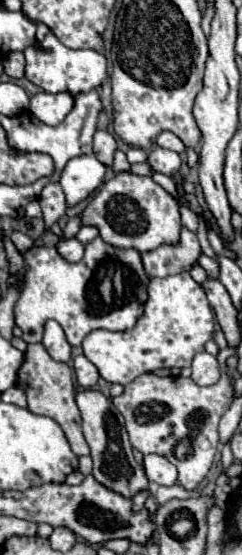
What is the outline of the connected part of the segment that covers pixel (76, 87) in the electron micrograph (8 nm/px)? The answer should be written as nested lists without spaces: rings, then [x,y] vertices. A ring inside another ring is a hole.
[[[48,33],[44,41],[26,47],[24,57],[26,57],[26,79],[48,93],[68,91],[76,95],[76,93],[100,87],[102,81],[106,79],[106,59],[102,53],[92,51],[92,49],[88,51],[68,49],[54,37],[54,33]]]

